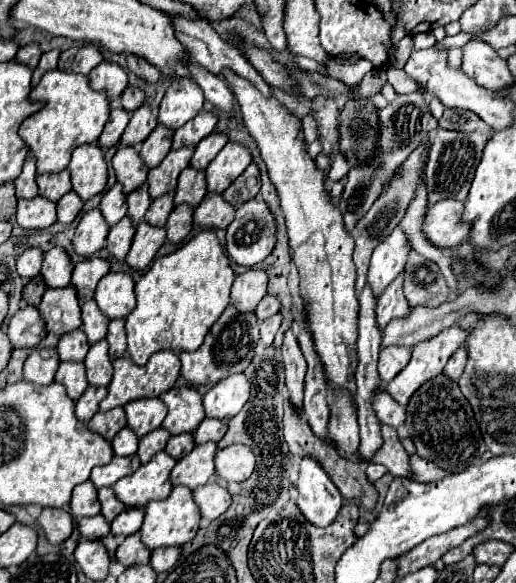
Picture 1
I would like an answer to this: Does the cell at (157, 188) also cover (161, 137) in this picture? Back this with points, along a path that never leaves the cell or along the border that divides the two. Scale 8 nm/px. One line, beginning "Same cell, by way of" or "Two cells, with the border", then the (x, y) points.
Two cells, with the border (149, 168), (158, 166), (158, 164), (160, 164), (160, 162), (162, 162), (162, 160), (166, 158), (168, 152), (170, 152), (170, 150), (172, 149)

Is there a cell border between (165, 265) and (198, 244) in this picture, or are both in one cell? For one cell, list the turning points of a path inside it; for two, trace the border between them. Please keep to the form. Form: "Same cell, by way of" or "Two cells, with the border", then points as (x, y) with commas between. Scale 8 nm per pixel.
Same cell, by way of (181, 255)

